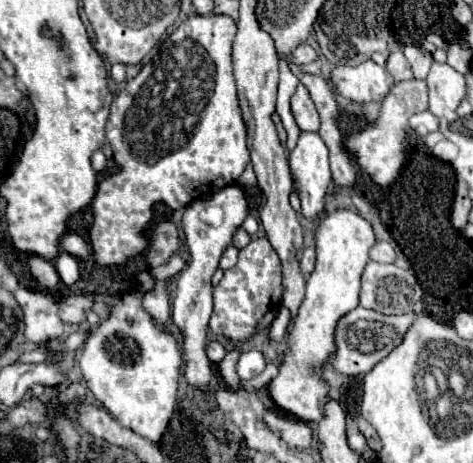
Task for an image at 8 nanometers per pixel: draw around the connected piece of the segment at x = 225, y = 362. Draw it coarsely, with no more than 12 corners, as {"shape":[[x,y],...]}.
{"shape":[[235,348],[219,362],[219,372],[227,386],[241,390],[235,372],[241,350]]}

